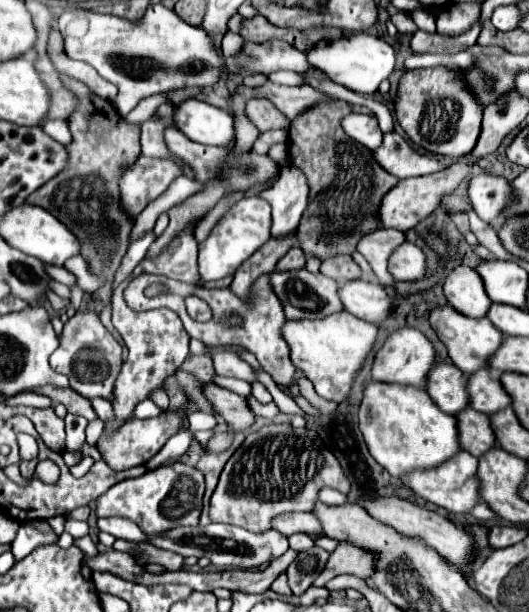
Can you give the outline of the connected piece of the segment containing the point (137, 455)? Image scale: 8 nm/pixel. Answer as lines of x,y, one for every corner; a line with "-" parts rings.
188,400
188,402
184,402
182,408
166,410
166,412
162,412
156,418
130,420
116,434
112,436
102,435
96,443
96,447
101,453
102,458
104,458
104,462
108,462
110,466
114,466
114,470
126,470
126,468
132,468
132,466
146,464
154,454
158,454
158,450
168,442
170,436
178,434
184,428
184,422
186,422
186,418
192,412
200,412
200,408
192,400

